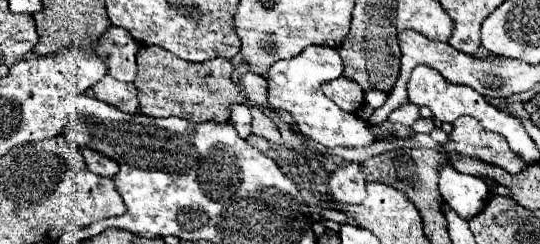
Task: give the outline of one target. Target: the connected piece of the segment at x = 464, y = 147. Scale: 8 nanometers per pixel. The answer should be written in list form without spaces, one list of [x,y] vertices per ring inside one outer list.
[[[460,116],[458,120],[454,120],[448,142],[442,144],[440,150],[444,154],[470,156],[480,162],[500,166],[510,174],[524,170],[524,164],[518,160],[518,156],[510,152],[506,138],[482,128],[482,124],[478,124],[478,120],[470,116]]]

